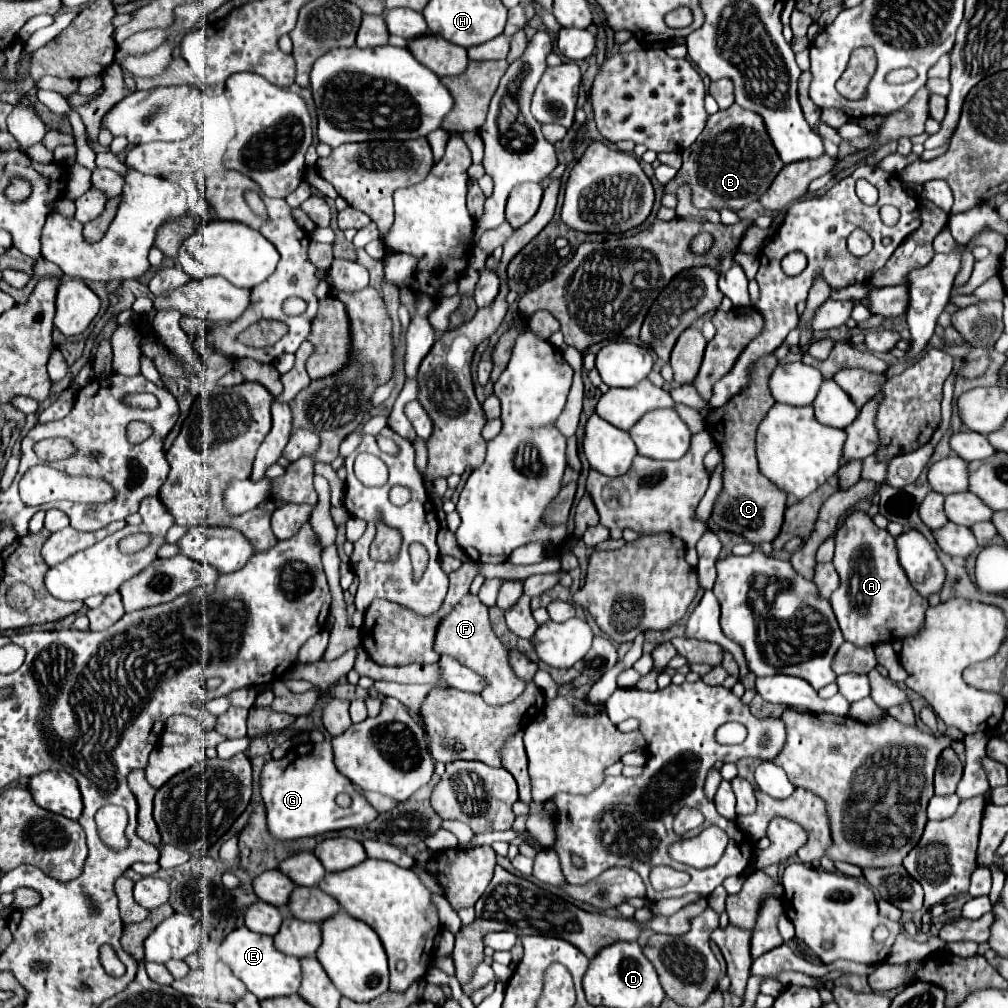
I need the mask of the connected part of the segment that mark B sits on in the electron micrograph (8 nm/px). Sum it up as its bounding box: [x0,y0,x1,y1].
[663,103,783,211]

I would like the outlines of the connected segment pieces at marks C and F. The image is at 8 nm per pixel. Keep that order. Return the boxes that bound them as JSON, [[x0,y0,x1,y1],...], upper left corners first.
[[707,353,787,547],[435,593,525,705]]

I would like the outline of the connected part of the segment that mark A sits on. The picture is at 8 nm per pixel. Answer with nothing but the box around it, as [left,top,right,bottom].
[829,511,929,645]

